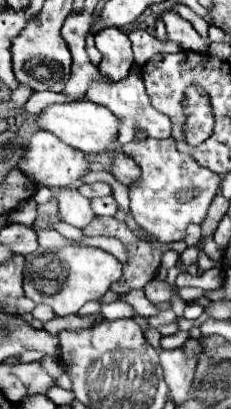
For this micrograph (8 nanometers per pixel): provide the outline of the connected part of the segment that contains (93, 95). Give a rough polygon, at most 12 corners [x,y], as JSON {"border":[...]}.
{"border":[[140,71],[92,83],[88,99],[122,119],[120,145],[136,129],[170,137],[172,121],[152,107]]}

